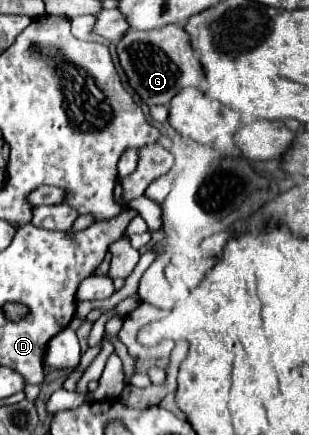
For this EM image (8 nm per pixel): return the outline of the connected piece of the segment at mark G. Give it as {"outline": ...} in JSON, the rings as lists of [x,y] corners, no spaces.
{"outline":[[[166,25],[150,31],[130,29],[116,45],[120,65],[128,77],[130,87],[140,95],[148,107],[168,105],[170,99],[186,87],[200,87],[202,67],[198,57],[192,53],[188,35],[180,25]]]}

